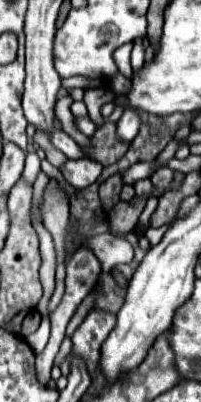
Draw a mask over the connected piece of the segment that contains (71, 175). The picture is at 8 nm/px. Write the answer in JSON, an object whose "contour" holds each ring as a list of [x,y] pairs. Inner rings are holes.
{"contour":[[[83,157],[83,159],[77,159],[77,161],[67,161],[61,167],[61,175],[73,187],[89,187],[91,183],[97,181],[97,177],[101,175],[101,169],[103,167],[99,163]]]}

